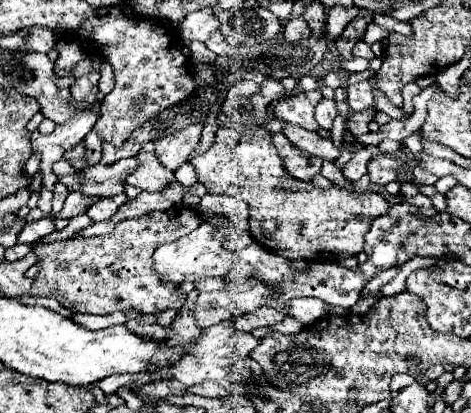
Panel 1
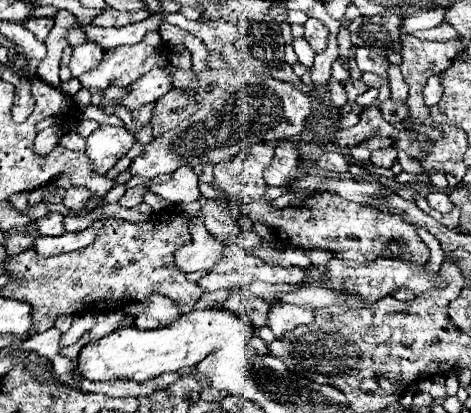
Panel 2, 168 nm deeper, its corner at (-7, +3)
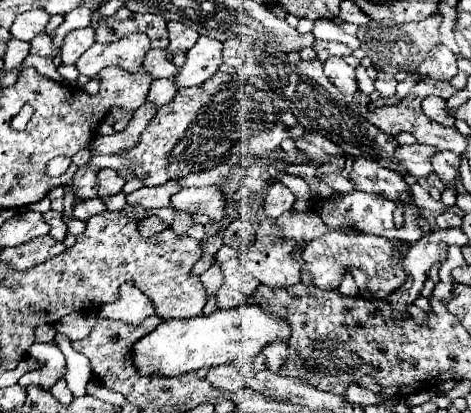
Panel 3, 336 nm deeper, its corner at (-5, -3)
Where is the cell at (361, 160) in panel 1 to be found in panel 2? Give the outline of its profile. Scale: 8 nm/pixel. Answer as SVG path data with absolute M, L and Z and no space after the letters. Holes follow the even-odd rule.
M390 146L390 148L384 148L384 150L374 150L372 156L370 156L370 162L374 166L380 166L380 168L390 168L394 158L396 158L396 150Z

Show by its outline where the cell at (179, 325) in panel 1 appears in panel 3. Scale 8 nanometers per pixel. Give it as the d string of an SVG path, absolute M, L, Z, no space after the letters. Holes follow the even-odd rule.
M124 282L124 286L120 288L118 300L102 304L98 310L98 316L102 318L132 322L132 324L138 324L152 314L156 312L150 298L144 292L140 292L134 282Z

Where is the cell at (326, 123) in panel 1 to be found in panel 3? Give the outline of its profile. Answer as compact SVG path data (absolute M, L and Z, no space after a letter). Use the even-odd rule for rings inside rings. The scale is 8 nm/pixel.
M328 58L324 62L324 74L344 94L354 94L358 90L356 80L354 80L354 68L348 66L342 58Z

